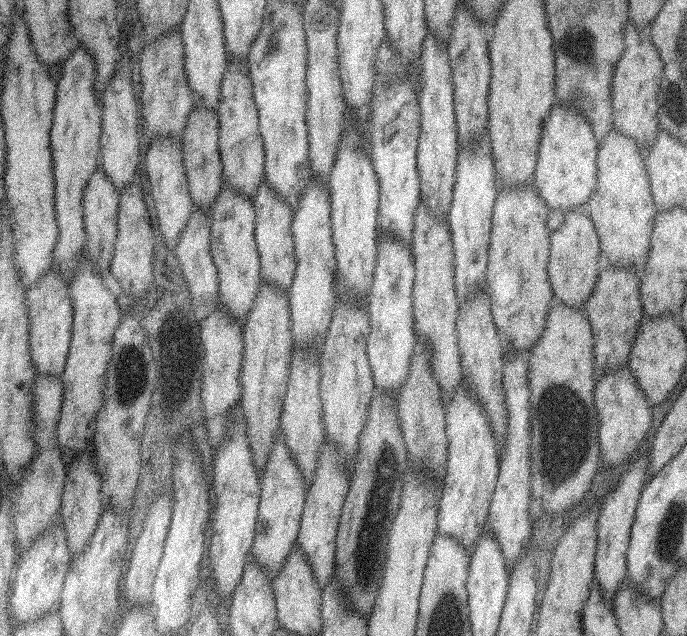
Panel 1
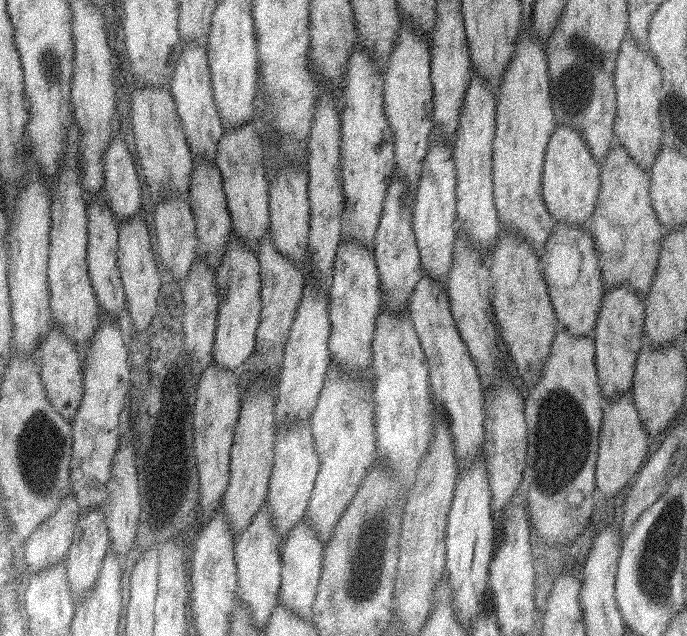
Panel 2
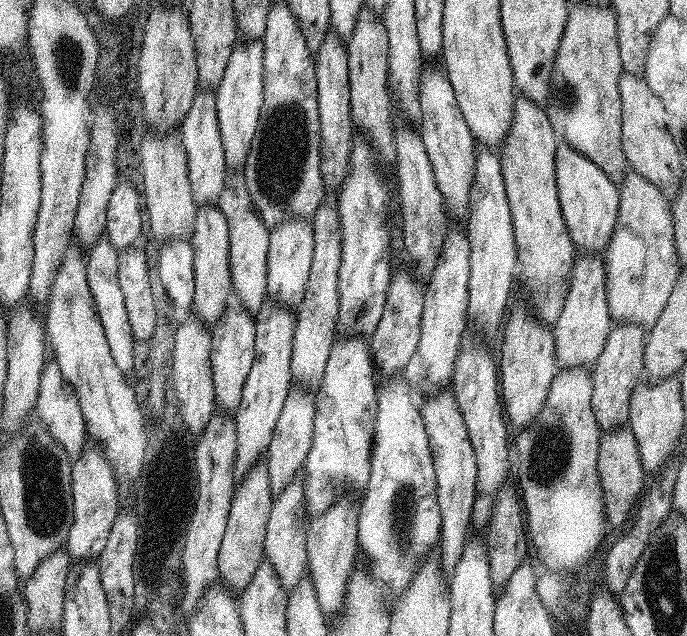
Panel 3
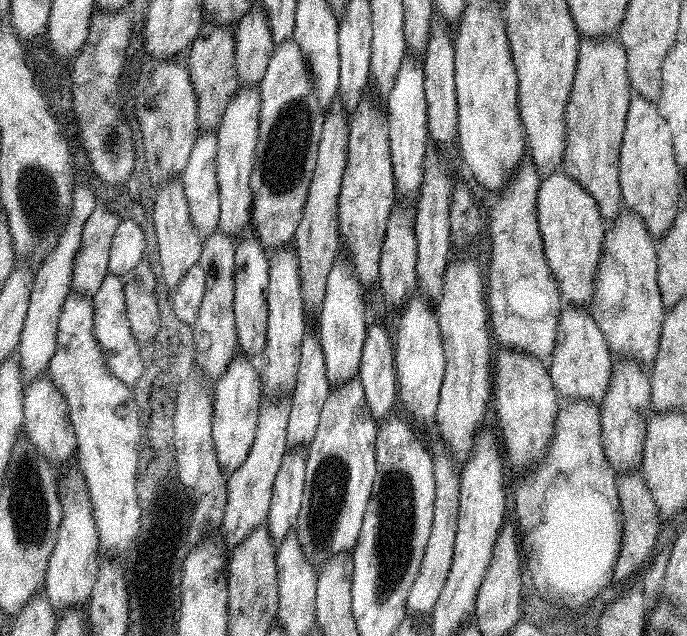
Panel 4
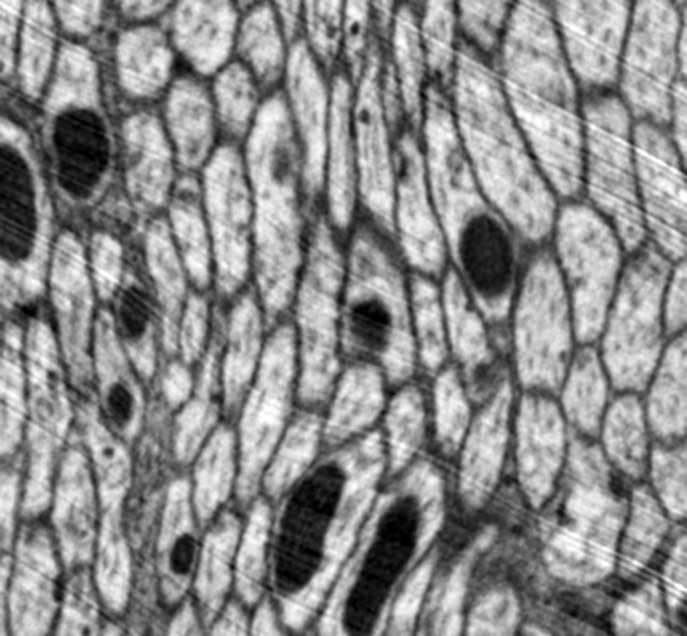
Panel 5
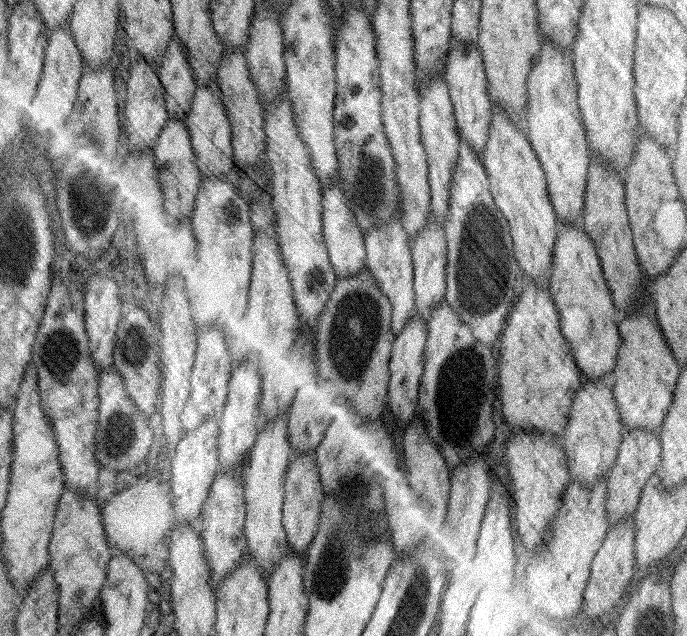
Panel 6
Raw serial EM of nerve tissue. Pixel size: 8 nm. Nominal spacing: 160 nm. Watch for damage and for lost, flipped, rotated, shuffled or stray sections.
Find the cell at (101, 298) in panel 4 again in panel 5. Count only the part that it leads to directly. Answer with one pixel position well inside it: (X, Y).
(125, 399)

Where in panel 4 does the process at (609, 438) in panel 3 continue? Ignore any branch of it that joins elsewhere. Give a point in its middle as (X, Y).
(642, 522)

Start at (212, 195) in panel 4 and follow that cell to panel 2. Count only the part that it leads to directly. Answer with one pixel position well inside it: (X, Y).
(193, 92)

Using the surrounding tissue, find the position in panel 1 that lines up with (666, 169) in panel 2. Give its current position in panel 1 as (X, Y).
(670, 181)

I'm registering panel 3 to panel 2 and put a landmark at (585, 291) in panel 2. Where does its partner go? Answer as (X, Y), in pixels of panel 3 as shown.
(596, 291)

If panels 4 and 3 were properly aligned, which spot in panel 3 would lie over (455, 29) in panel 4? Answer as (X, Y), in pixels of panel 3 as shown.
(448, 30)

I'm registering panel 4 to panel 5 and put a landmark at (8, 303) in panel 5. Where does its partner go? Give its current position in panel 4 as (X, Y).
(11, 299)

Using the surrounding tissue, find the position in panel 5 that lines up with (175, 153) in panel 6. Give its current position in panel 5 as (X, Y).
(183, 155)

